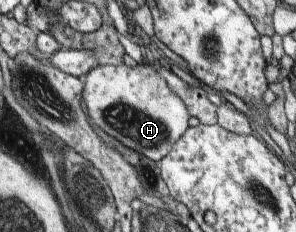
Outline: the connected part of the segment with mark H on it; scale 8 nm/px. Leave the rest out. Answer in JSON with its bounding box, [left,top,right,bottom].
[85,62,191,163]

